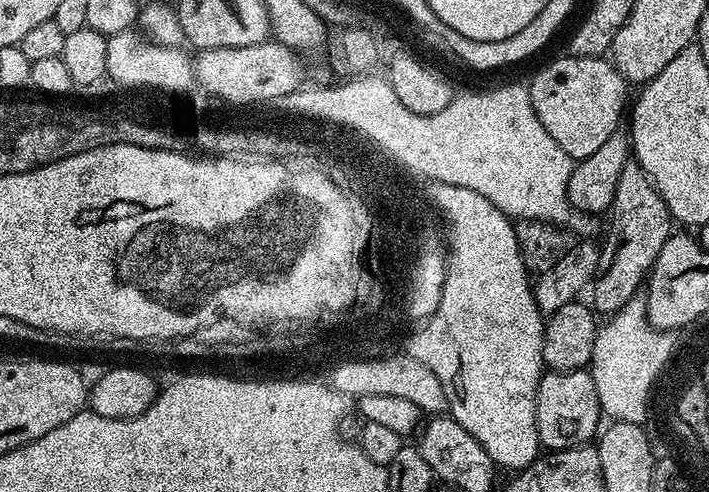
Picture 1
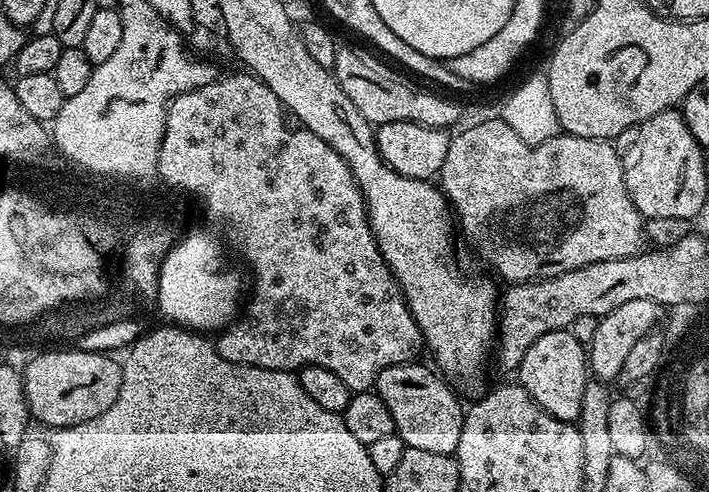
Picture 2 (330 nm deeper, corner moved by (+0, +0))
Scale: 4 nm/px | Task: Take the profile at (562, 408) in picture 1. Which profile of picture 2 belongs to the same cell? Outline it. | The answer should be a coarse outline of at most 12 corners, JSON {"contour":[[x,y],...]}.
{"contour":[[570,330],[542,334],[518,369],[559,420],[579,421],[590,369]]}

